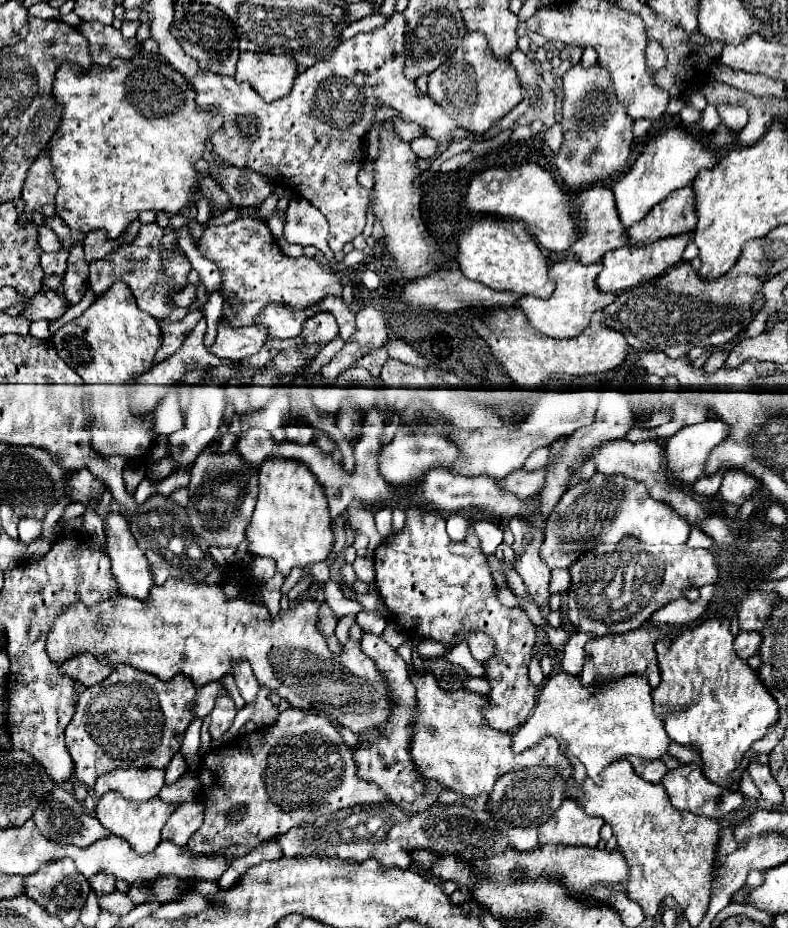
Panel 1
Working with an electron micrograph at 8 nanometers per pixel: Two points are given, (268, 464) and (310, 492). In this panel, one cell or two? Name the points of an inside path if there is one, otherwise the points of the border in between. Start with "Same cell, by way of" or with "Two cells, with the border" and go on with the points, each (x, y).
Same cell, by way of (280, 481), (308, 485)

